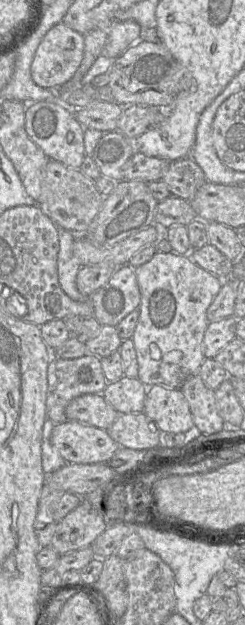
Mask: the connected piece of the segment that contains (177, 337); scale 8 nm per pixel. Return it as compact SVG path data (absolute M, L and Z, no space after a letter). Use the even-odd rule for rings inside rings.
M157 250L157 252L154 254L154 256L151 258L150 261L144 263L143 265L134 268L137 276L137 282L140 289L141 299L140 299L140 305L139 305L139 319L134 331L134 334L132 336L132 340L134 343L134 348L137 355L137 362L138 362L138 378L140 381L142 381L146 386L154 386L154 385L161 385L166 386L168 388L180 388L181 385L191 376L198 373L198 370L200 369L205 356L202 350L202 342L204 339L204 334L206 331L206 328L209 324L209 321L207 319L207 309L211 305L214 297L218 294L220 291L223 279L217 277L216 275L206 271L205 269L198 266L196 263L194 263L189 255L183 255L178 254L174 251L171 251L169 253L163 253ZM152 343L155 343L159 346L161 350L161 359L154 360L150 356L150 345Z

